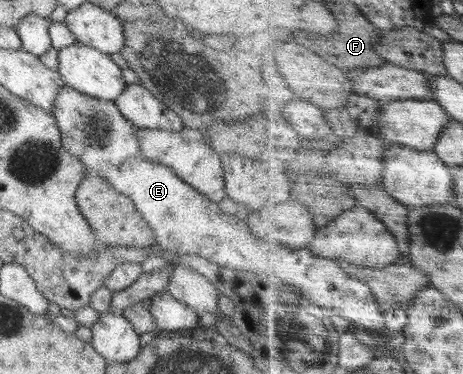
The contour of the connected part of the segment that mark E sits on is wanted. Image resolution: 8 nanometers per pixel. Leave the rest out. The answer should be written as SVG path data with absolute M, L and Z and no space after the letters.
M66 86L56 96L56 111L53 116L61 133L62 147L80 158L89 175L103 177L116 191L126 194L134 202L140 215L154 230L155 246L173 253L199 255L209 262L230 269L236 268L238 271L251 271L270 278L281 277L285 282L302 289L306 299L312 303L339 313L353 326L364 329L368 334L376 338L387 338L390 335L384 313L380 311L380 304L376 300L371 284L364 283L364 280L352 275L351 272L342 268L338 261L314 255L310 249L293 250L292 247L282 245L281 241L274 243L274 241L256 239L244 220L222 211L217 202L190 187L169 167L146 159L139 148L136 137L137 127L118 112L112 101L94 99L77 89Z

